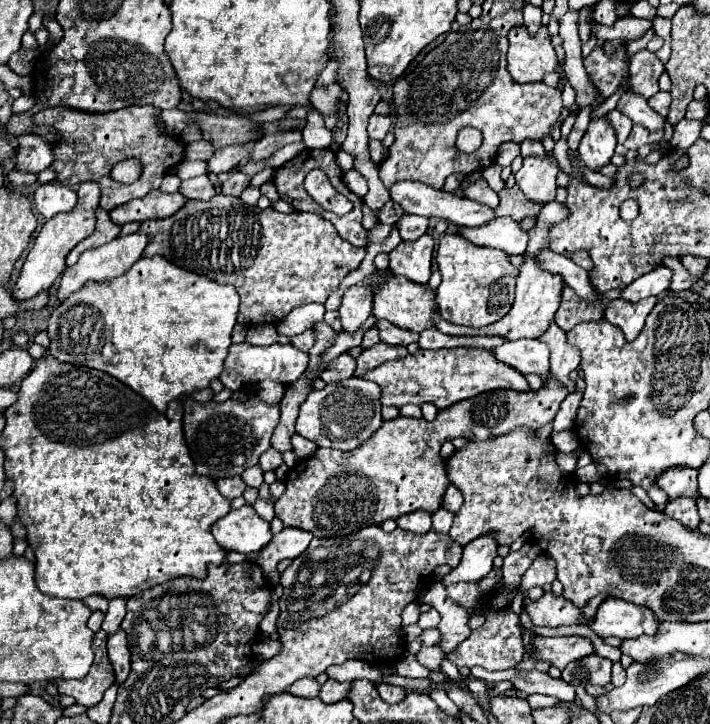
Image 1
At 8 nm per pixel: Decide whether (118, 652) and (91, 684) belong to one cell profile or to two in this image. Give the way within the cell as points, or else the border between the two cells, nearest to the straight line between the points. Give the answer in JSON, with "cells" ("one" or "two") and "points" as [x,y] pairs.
{"cells":"two","points":[[108,635],[107,650],[109,660],[113,665],[113,670],[115,673],[114,685]]}

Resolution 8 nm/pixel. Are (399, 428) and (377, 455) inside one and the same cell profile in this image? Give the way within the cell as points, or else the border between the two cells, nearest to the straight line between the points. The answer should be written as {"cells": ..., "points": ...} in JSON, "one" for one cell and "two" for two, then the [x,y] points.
{"cells":"one","points":[[393,445]]}

